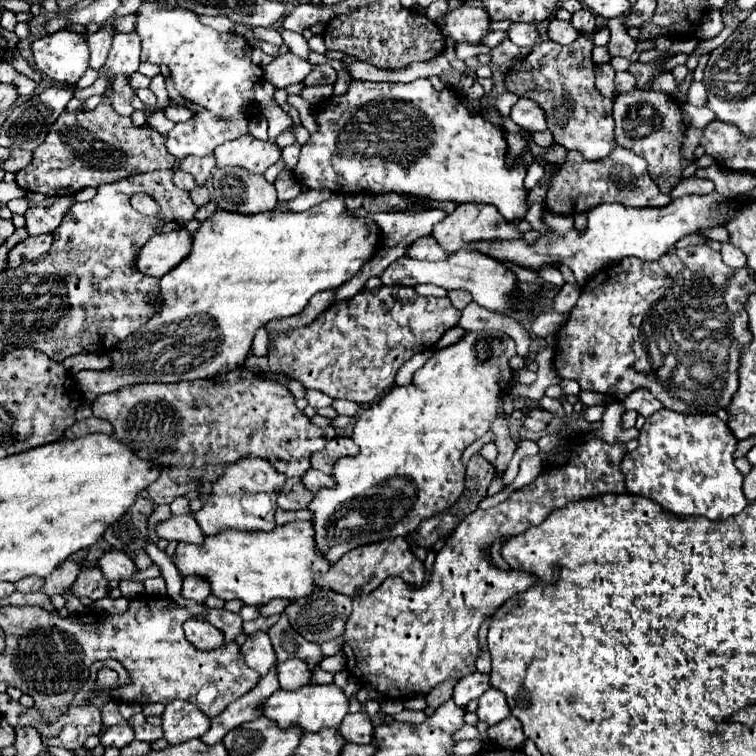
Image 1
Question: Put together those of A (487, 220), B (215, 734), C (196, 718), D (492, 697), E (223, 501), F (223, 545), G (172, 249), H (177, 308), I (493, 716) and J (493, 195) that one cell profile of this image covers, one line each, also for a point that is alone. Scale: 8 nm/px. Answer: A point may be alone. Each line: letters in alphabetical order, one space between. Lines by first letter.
A
B
C
D I
E
F
G
H
J

